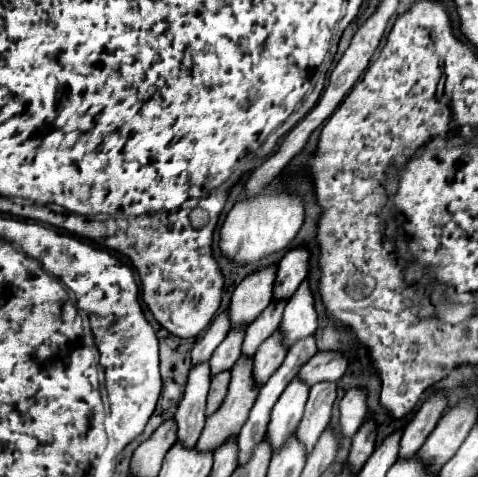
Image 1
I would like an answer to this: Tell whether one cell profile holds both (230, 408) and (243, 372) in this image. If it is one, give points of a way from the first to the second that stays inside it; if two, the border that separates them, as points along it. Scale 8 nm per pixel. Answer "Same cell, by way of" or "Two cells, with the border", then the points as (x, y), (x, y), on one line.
Same cell, by way of (239, 392)

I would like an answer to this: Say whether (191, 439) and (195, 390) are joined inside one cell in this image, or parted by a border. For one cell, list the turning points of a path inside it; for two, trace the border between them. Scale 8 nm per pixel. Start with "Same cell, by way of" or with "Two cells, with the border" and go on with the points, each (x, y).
Same cell, by way of (192, 415)

